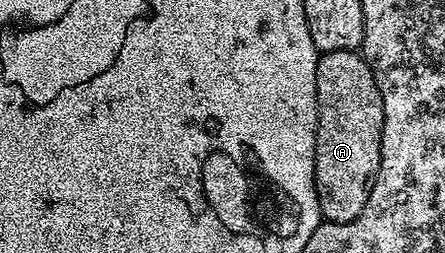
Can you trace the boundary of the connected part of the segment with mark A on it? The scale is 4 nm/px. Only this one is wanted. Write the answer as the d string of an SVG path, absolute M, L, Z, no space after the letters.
M357 50L320 53L316 59L316 194L321 218L350 223L362 215L380 166L384 104L372 68Z

